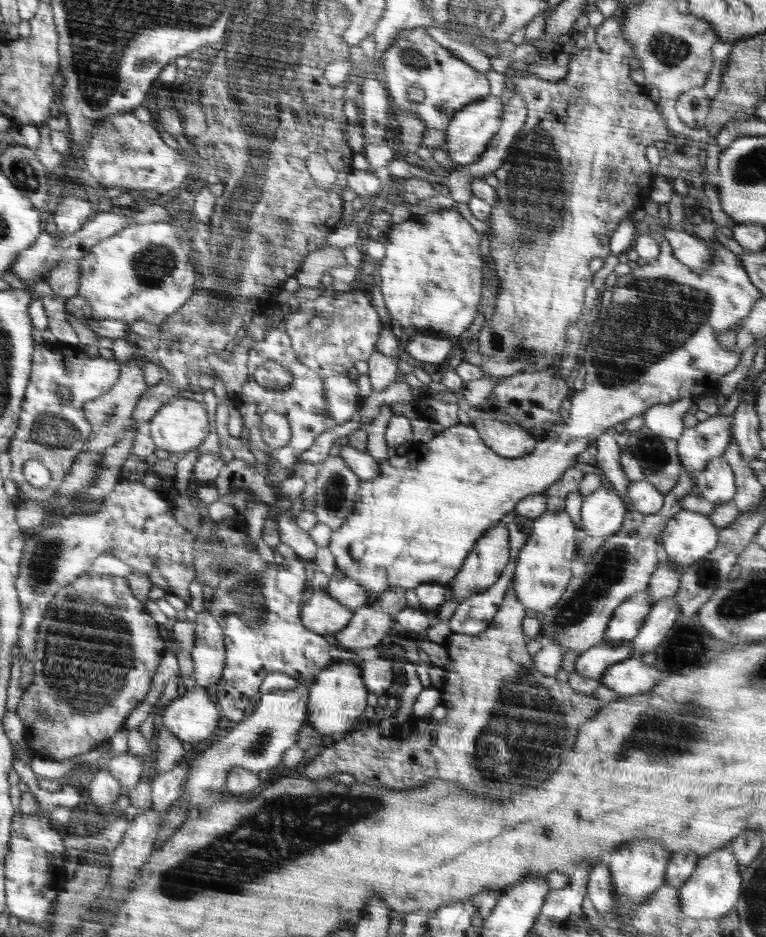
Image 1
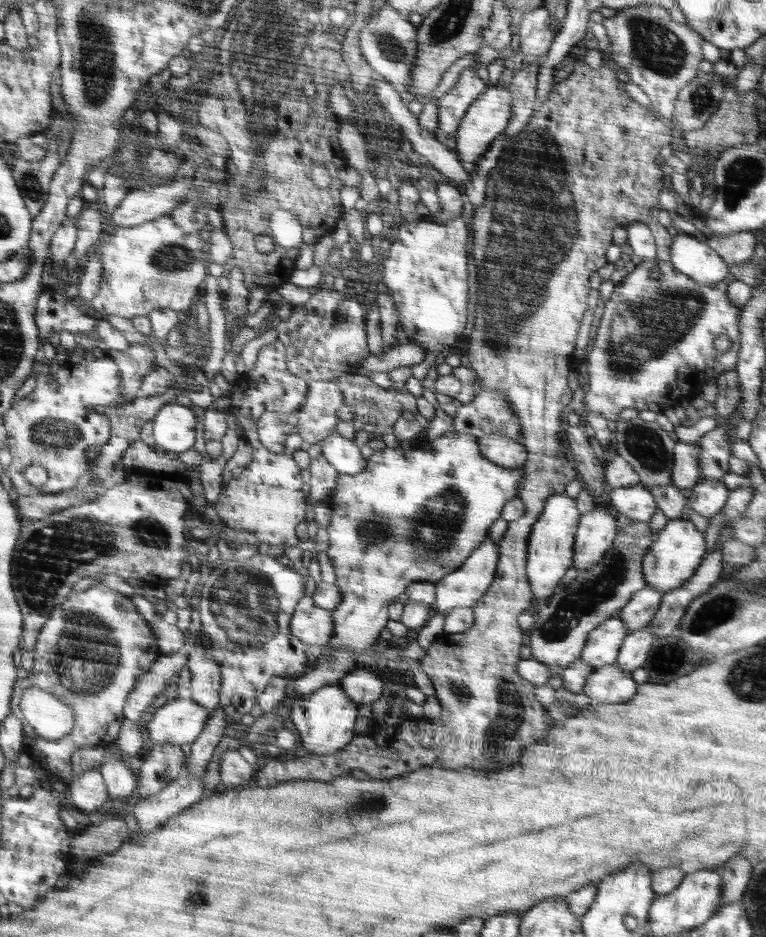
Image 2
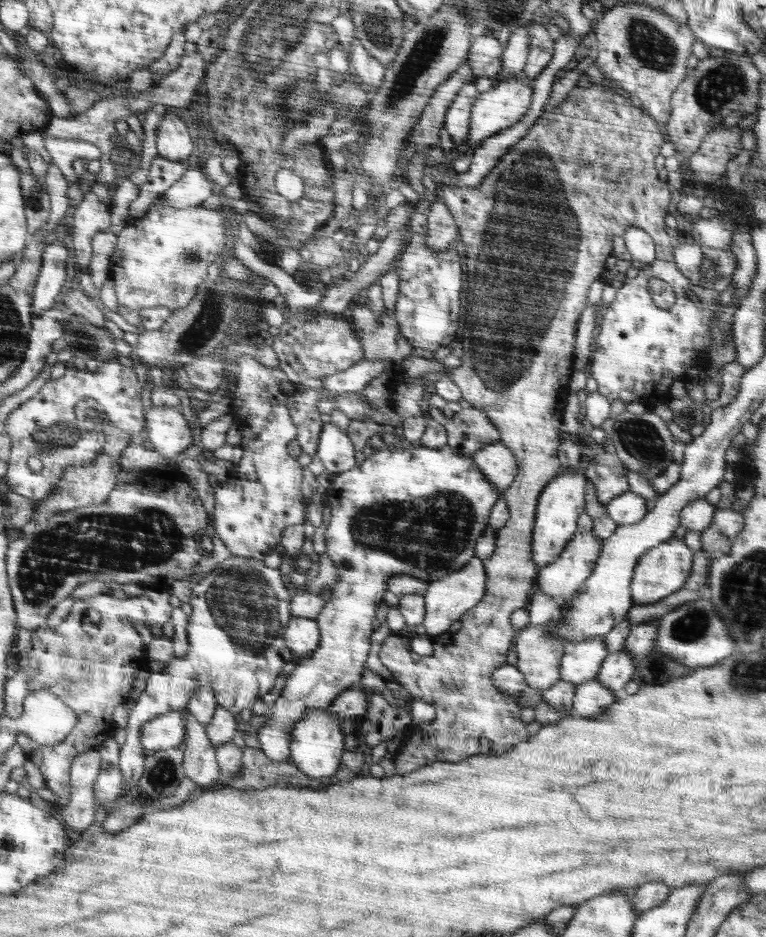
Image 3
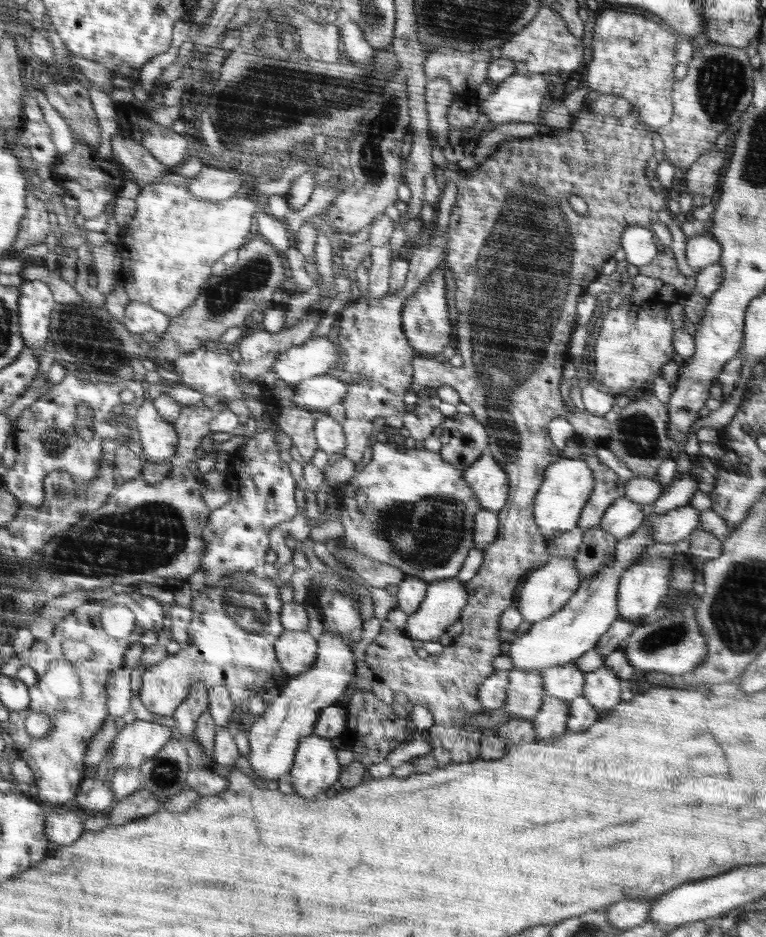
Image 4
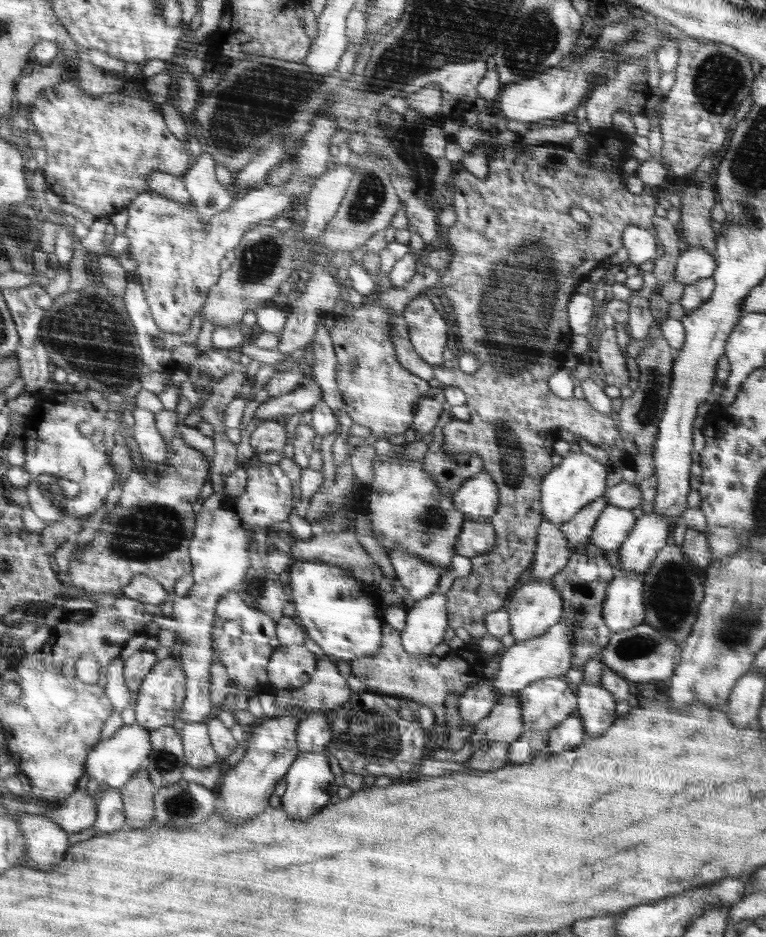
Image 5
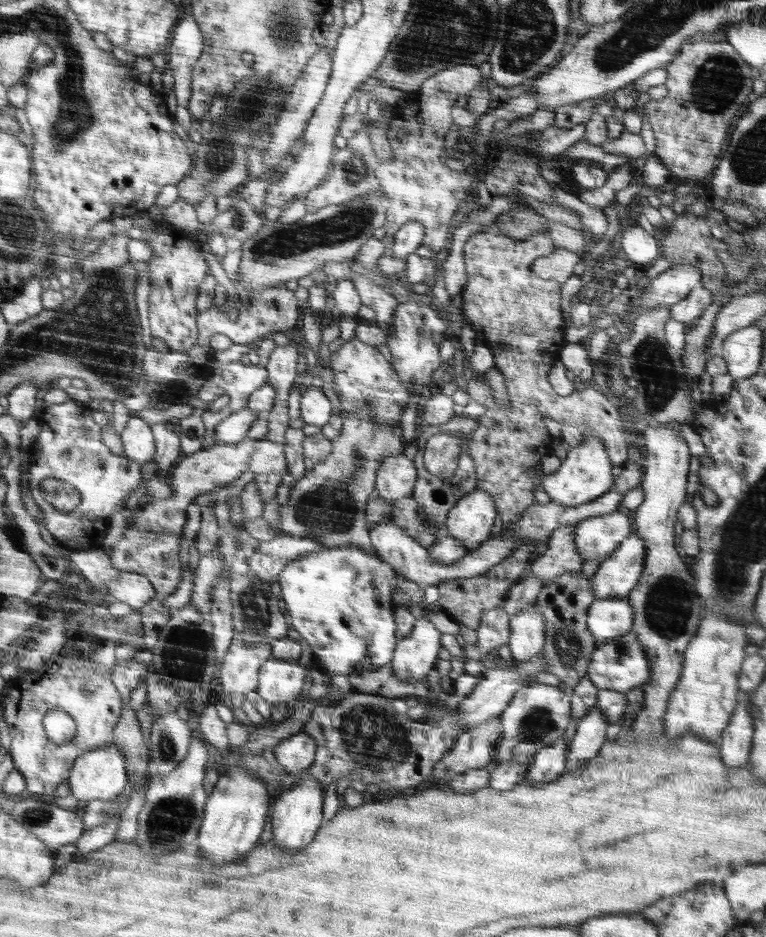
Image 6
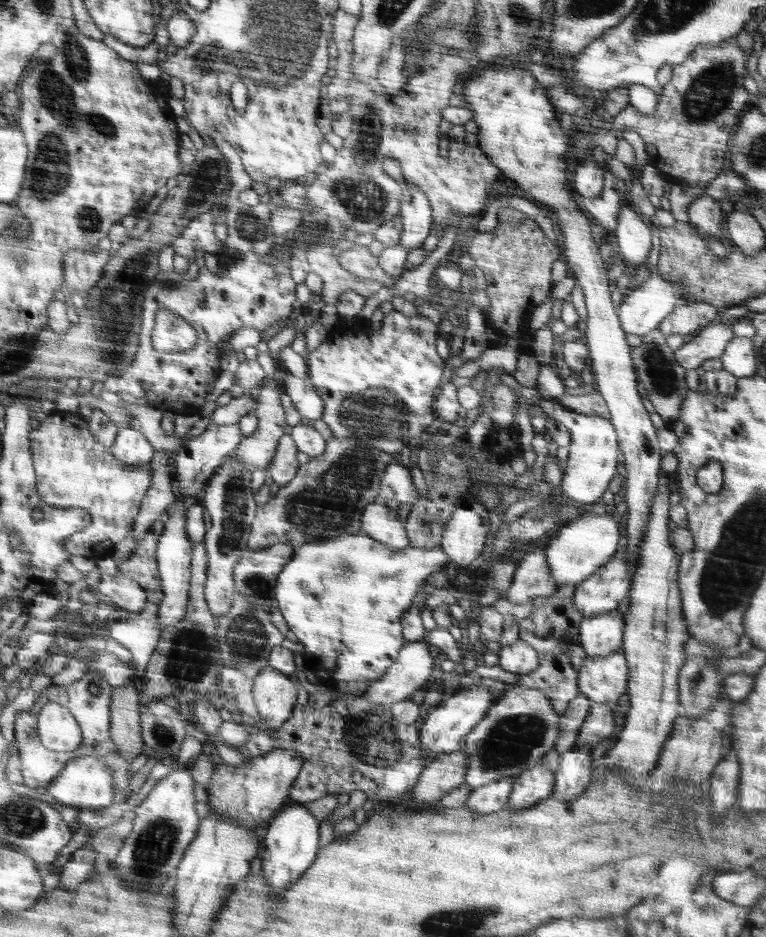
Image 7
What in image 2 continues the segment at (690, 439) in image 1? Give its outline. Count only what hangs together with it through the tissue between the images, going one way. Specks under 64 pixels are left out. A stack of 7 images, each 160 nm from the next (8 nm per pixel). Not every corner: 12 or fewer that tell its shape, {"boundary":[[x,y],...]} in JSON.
{"boundary":[[676,439],[670,484],[693,487],[699,480],[699,444]]}

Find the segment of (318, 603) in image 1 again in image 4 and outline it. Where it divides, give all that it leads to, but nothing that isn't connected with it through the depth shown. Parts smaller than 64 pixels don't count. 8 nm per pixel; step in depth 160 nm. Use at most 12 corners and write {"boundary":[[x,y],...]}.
{"boundary":[[308,630],[285,631],[274,646],[283,681],[309,671],[316,640]]}

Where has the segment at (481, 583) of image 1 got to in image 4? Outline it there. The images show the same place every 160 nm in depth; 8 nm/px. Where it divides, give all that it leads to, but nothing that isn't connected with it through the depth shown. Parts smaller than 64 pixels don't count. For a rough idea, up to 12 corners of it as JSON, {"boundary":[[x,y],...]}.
{"boundary":[[428,583],[404,629],[415,645],[439,641],[466,608],[466,583]]}

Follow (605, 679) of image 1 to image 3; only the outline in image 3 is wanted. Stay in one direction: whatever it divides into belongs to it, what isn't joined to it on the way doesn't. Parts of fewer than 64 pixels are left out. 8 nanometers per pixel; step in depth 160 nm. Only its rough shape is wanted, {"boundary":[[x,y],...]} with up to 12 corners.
{"boundary":[[597,677],[575,688],[571,716],[600,717],[622,695]]}

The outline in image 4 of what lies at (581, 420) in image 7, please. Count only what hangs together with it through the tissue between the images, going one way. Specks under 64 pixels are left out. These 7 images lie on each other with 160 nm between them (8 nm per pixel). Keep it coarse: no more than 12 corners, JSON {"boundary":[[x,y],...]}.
{"boundary":[[562,457],[546,469],[533,506],[546,542],[577,526],[592,469]]}

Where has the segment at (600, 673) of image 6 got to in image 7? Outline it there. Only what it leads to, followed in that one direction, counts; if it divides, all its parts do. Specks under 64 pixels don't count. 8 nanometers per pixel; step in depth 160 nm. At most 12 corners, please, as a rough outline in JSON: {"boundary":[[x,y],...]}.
{"boundary":[[622,650],[587,656],[578,692],[615,706],[627,692]]}

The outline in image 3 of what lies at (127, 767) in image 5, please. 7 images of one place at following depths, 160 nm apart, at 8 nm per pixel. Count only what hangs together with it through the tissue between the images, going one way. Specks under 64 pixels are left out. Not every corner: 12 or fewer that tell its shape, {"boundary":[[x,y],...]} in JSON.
{"boundary":[[186,711],[157,716],[142,726],[147,758],[186,739]]}

